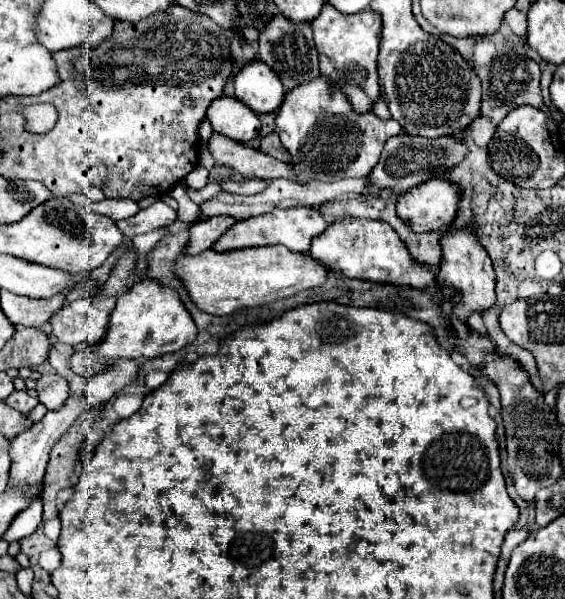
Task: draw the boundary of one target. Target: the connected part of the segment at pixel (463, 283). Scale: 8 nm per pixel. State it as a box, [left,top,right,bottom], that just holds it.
[437,230,495,322]

